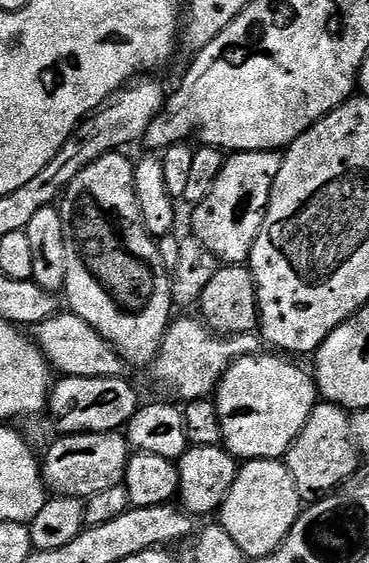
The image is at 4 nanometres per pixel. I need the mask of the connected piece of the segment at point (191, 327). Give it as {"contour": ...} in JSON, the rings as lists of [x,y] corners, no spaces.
{"contour":[[[196,316],[179,317],[165,332],[161,348],[157,350],[157,357],[153,360],[151,372],[159,384],[166,385],[175,396],[182,397],[182,402],[208,398],[233,362],[241,357],[252,357],[262,352],[263,342],[256,332],[222,335],[210,329],[204,320]]]}

